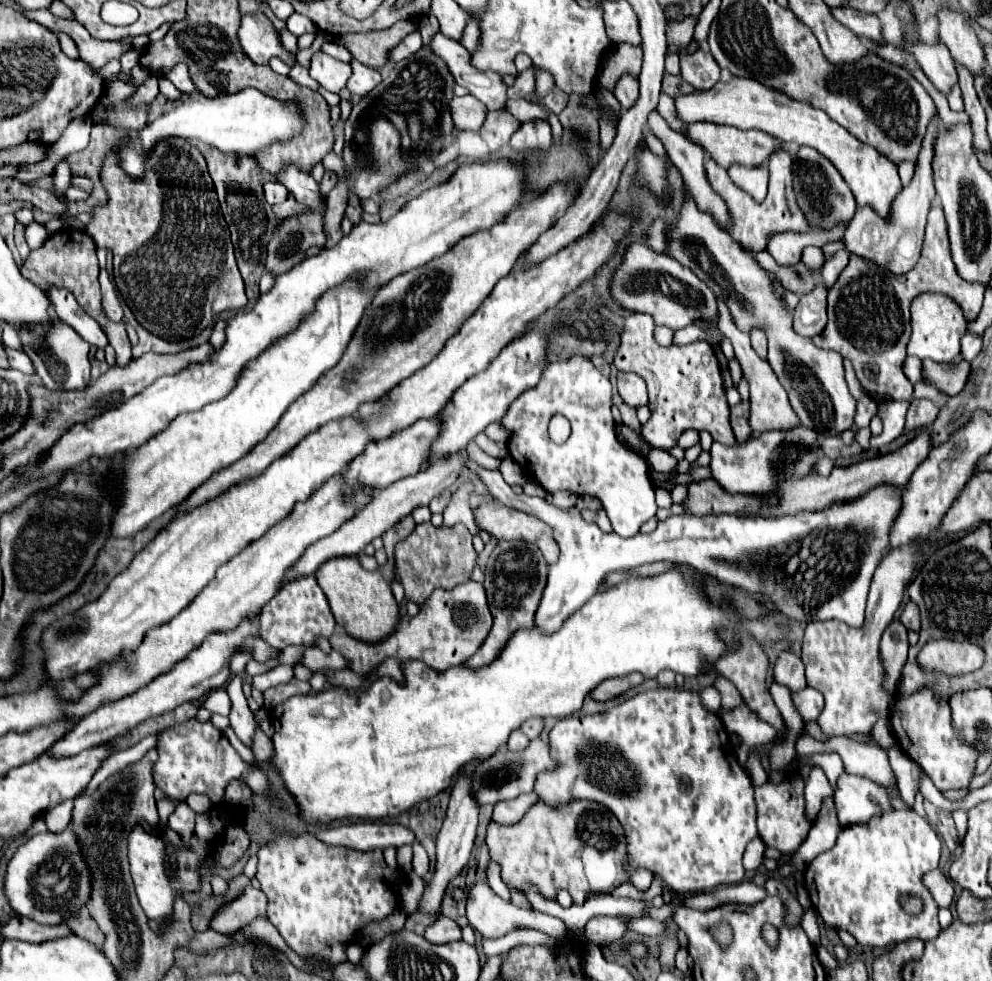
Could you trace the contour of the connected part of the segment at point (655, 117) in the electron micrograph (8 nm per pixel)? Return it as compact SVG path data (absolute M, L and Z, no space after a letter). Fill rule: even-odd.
M656 109L650 111L650 115L648 115L648 127L650 127L652 133L662 141L662 145L664 145L664 149L666 149L670 161L672 161L672 163L678 167L678 171L682 173L682 179L686 181L688 189L690 189L692 195L696 197L696 203L700 205L700 209L712 213L712 215L720 221L720 225L724 227L724 225L728 223L728 209L726 209L726 205L716 197L716 193L712 193L712 187L708 185L708 179L704 177L704 163L702 163L702 161L704 161L704 151L702 151L700 147L692 145L684 135L672 131L672 129L668 127L668 123L660 117L660 113L658 113Z

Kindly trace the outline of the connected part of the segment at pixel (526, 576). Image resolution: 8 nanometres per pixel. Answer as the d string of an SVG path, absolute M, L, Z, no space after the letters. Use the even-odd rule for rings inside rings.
M498 541L484 571L484 589L488 595L488 605L494 617L494 625L482 647L464 665L472 669L488 665L488 661L494 661L498 657L498 653L504 649L504 645L508 643L508 639L516 629L534 625L534 615L542 599L542 591L546 587L546 577L548 577L548 567L538 547L522 541Z

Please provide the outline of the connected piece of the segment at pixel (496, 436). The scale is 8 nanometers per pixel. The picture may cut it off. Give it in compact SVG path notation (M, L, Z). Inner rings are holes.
M496 422L493 424L490 424L486 429L485 429L485 434L492 440L497 441L497 440L508 440L508 432L504 431L502 429L502 426L500 425L500 422Z

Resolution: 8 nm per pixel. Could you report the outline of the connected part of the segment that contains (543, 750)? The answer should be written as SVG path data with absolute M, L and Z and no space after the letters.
M542 739L530 741L530 745L524 751L510 751L510 749L498 749L492 757L486 761L480 761L472 775L472 795L476 803L482 805L496 805L498 801L508 801L518 795L530 793L536 783L536 775L542 771L556 769L558 763L550 755L550 743Z

